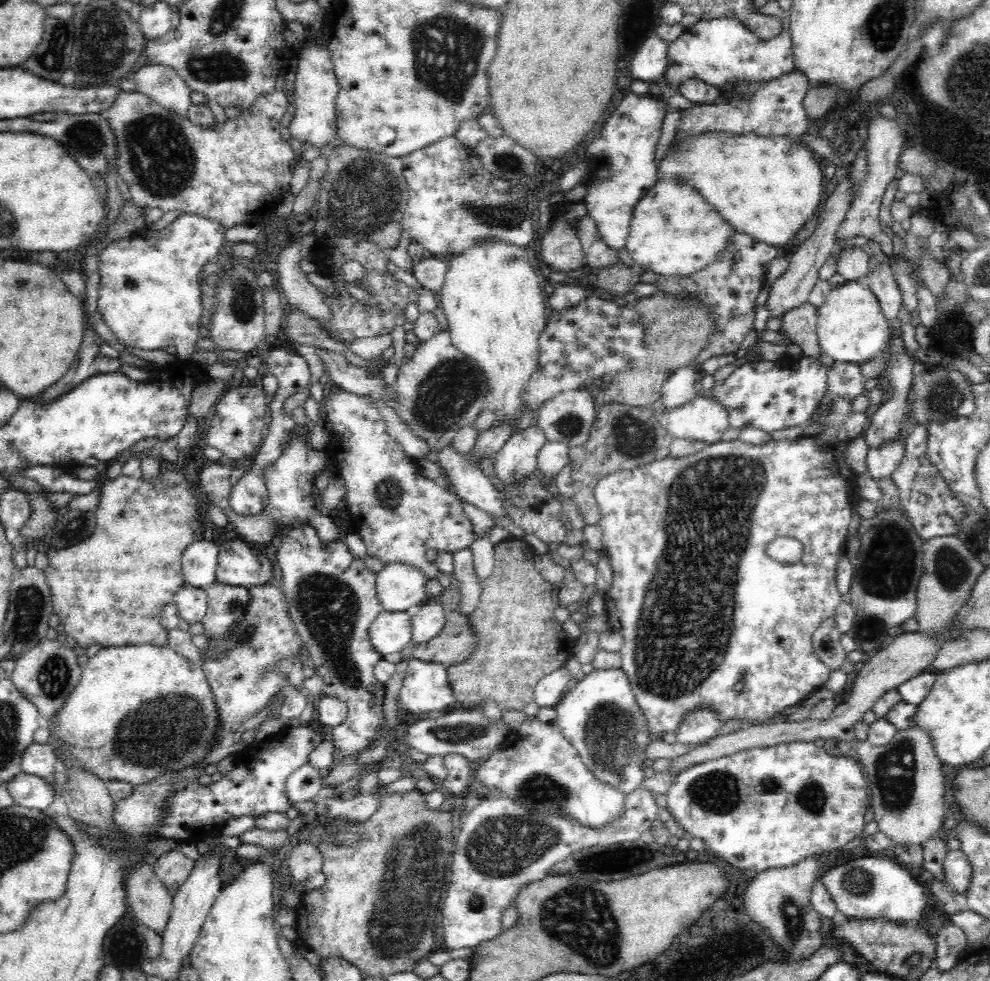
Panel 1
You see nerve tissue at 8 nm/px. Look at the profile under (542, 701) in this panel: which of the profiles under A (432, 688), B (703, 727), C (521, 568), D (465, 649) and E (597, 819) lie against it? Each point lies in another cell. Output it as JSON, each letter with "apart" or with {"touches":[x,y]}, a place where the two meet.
{"A":"apart","B":"apart","C":{"touches":[543,677]},"D":"apart","E":{"touches":[546,706]}}

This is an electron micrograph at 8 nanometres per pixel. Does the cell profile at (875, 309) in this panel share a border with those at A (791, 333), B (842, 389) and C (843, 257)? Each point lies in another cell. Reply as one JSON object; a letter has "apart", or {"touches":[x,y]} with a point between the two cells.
{"A":{"touches":[816,332]},"B":{"touches":[848,363]},"C":{"touches":[853,280]}}

